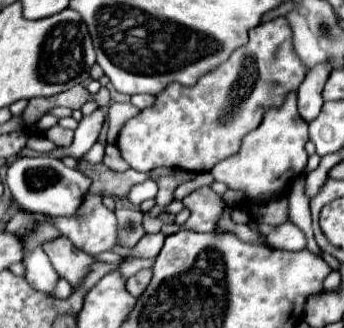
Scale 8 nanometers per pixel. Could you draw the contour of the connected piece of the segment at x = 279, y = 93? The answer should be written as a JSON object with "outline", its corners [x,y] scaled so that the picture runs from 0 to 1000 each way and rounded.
{"outline":[[[799,52],[724,95],[724,131],[683,149],[648,204],[590,229],[573,259],[491,259],[456,290],[456,326],[410,338],[352,387],[334,442],[398,521],[497,509],[602,527],[637,491],[683,473],[701,424],[765,369],[770,338],[817,326],[834,284],[863,277],[887,229],[892,210],[852,149],[834,58]]]}

